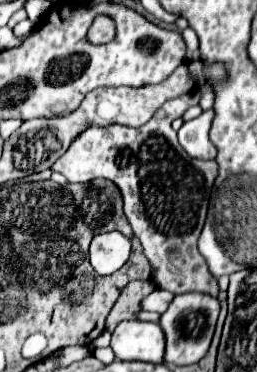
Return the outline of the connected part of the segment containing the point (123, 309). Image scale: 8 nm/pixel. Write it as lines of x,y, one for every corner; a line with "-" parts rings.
131,281
119,295
115,307
111,309
109,317
107,317
107,331
113,333
113,329
125,321
125,319
135,319
137,313
141,311
139,301
149,295
155,289
155,285
151,281

